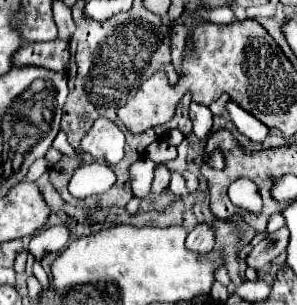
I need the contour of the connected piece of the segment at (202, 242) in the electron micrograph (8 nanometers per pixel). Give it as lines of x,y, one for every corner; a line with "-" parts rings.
208,224
196,226
186,238
186,246
188,246
188,250
192,250
196,254
202,254
202,256
204,256
204,252
208,254
214,248
214,228

